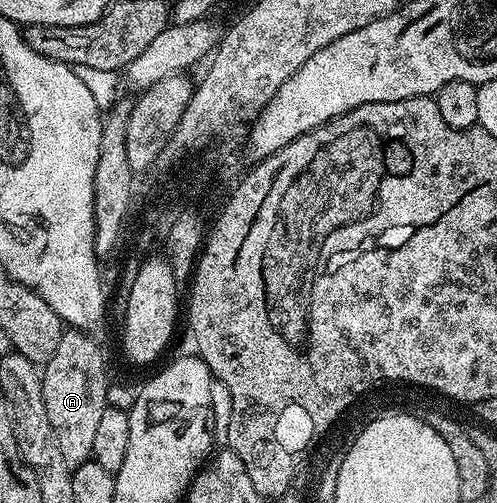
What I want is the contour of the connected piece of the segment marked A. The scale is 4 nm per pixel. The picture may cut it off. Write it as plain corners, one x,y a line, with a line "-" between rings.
76,330
62,331
59,347
43,366
41,385
43,402
47,406
47,418
59,442
63,462
69,469
78,468
84,460
90,459
95,446
95,433
103,410
107,407
107,390
111,377
105,373
105,356
92,335

